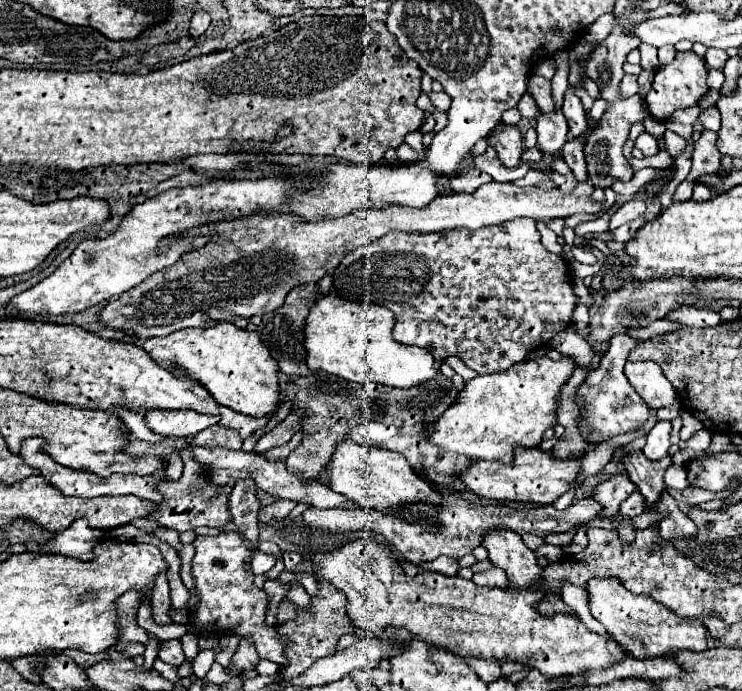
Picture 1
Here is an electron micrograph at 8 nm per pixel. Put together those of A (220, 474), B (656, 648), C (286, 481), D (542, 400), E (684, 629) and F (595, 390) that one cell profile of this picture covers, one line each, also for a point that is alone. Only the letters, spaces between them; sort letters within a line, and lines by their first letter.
A C
B E
D
F

